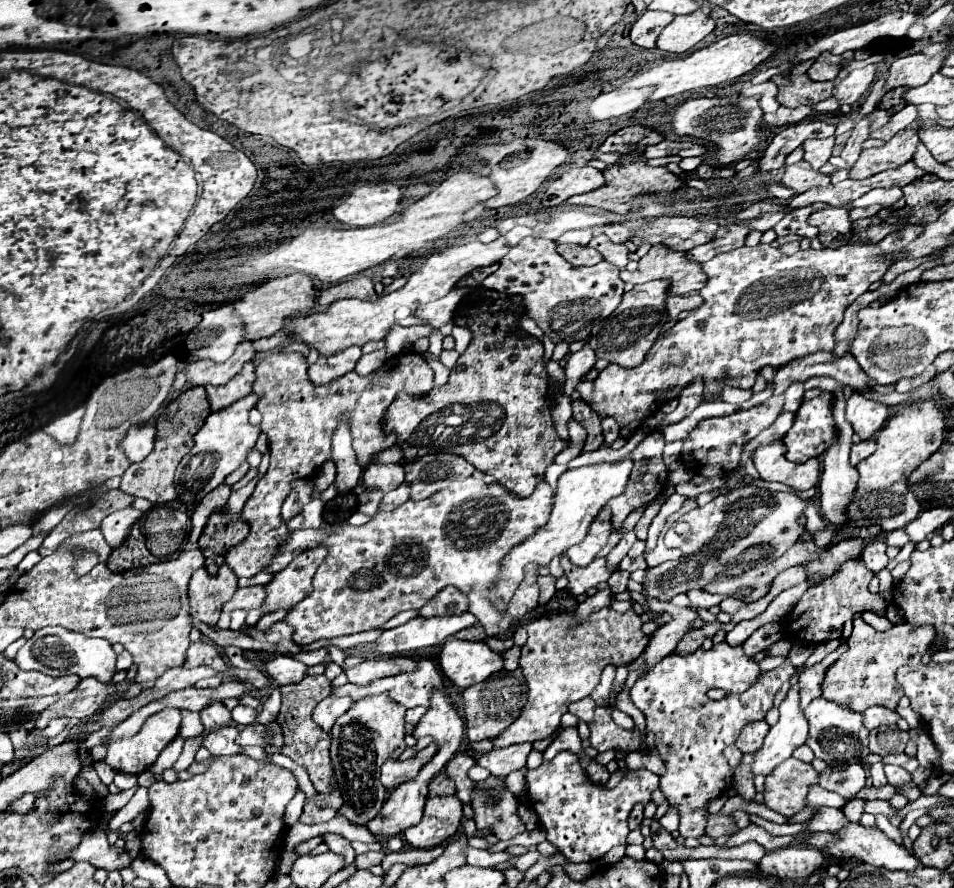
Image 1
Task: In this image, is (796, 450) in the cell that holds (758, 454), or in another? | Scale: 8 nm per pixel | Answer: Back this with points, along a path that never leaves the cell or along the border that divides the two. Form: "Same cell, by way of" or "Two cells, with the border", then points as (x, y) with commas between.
Two cells, with the border (783, 440), (783, 443), (787, 448), (786, 458), (789, 461), (792, 461), (793, 463), (805, 463), (805, 461), (808, 461), (809, 459), (819, 458)

